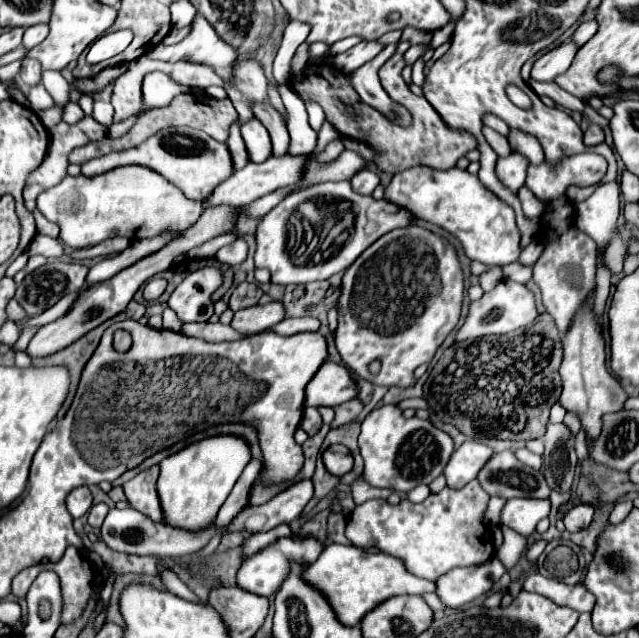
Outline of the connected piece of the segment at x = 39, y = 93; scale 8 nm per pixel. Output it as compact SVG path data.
M36 85L34 89L30 89L28 101L30 101L30 107L32 107L34 111L44 111L44 109L50 109L50 107L54 105L52 97L48 95L48 91L46 91L42 85Z

